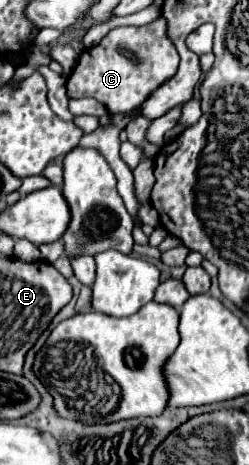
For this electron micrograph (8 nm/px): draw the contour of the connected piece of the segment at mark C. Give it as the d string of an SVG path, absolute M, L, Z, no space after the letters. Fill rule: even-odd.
M160 16L156 18L154 22L150 24L144 24L144 26L122 26L122 28L114 28L98 46L90 48L90 50L84 50L76 68L72 70L68 82L66 82L66 88L68 88L68 96L70 98L96 98L98 102L102 102L110 114L118 114L118 112L130 112L134 108L138 108L148 96L150 92L154 92L158 86L162 86L166 80L170 80L176 70L178 70L178 64L180 64L180 56L172 44L172 40L168 38L168 26L166 26L166 18ZM140 46L140 68L136 68L130 60L126 60L124 56L118 54L118 48L128 48L132 52L138 52L136 48Z

